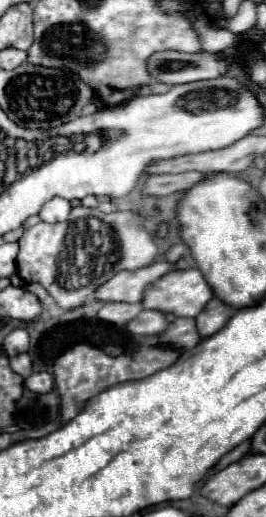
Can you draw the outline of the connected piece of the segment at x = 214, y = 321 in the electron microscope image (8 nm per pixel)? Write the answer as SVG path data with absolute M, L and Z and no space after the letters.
M213 297L207 307L197 315L195 323L197 323L197 331L201 337L209 337L215 331L219 331L219 327L223 327L227 323L227 319L231 317L233 309L229 305L225 305L221 299Z

